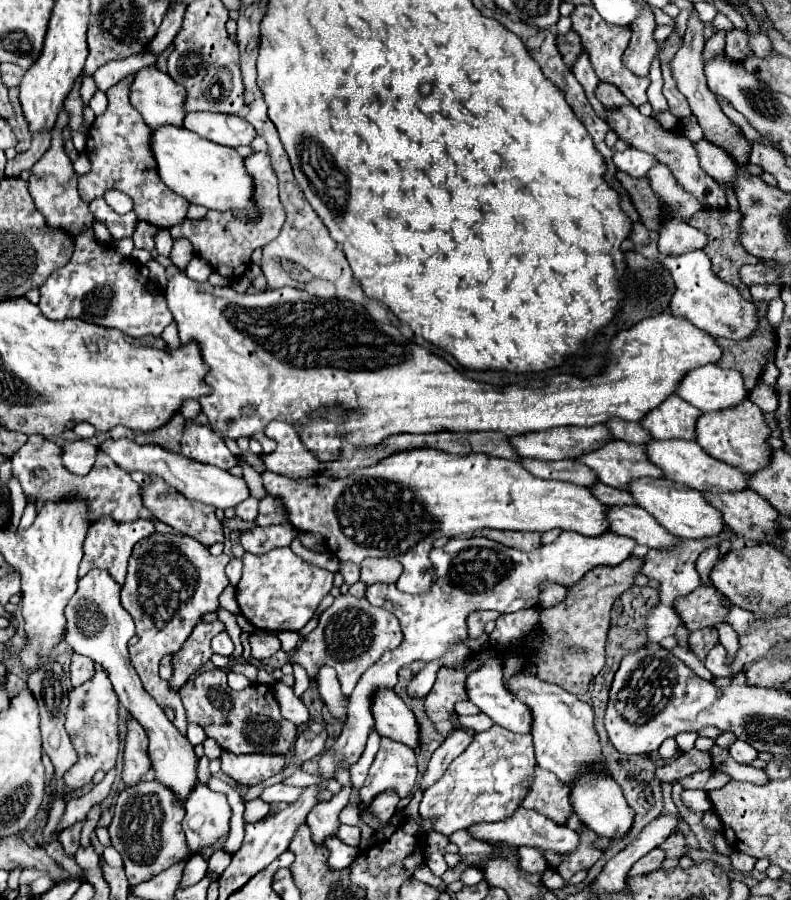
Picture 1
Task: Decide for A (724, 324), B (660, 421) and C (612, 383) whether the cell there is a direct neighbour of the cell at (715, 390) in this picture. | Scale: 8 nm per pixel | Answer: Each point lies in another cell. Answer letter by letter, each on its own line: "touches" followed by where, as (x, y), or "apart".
A: apart
B: touches (690, 403)
C: touches (690, 371)

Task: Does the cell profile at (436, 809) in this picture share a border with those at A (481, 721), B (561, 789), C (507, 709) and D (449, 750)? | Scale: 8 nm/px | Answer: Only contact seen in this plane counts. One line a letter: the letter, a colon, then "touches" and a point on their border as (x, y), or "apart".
A: touches (485, 729)
B: touches (530, 786)
C: touches (510, 730)
D: touches (449, 765)

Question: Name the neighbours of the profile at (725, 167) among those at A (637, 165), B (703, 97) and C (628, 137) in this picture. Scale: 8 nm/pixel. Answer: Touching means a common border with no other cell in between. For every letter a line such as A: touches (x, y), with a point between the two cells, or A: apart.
A: apart
B: touches (723, 149)
C: touches (700, 164)

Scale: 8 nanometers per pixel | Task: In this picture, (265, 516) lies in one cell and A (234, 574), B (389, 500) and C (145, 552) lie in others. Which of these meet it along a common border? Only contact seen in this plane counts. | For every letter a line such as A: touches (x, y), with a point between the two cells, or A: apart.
A: apart
B: touches (282, 504)
C: apart

